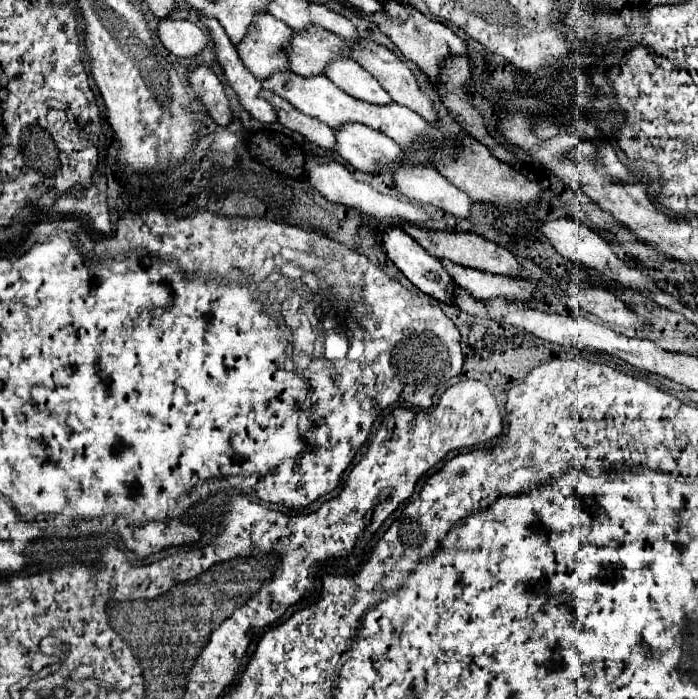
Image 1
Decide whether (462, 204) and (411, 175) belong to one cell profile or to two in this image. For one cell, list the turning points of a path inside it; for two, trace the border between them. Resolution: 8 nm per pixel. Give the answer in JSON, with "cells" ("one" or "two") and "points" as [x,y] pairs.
{"cells":"one","points":[[437,191]]}

